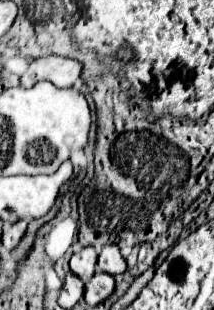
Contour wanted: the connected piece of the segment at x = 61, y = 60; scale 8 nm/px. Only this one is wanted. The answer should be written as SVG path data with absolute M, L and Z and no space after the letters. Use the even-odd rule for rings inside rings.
M49 55L33 59L19 81L23 87L31 87L37 81L51 81L57 87L71 87L73 83L79 81L79 75L81 75L79 61L59 55Z

